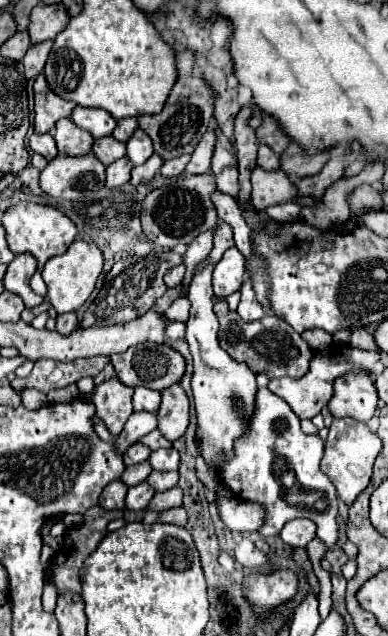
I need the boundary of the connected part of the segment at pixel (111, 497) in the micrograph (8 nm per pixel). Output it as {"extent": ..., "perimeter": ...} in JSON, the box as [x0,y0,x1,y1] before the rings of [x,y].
{"extent":[100,480,128,510],"perimeter":[[[114,480],[112,484],[108,484],[100,496],[100,504],[102,508],[110,508],[110,510],[118,510],[124,508],[124,498],[126,498],[126,490],[128,486],[122,484],[122,480]]]}

